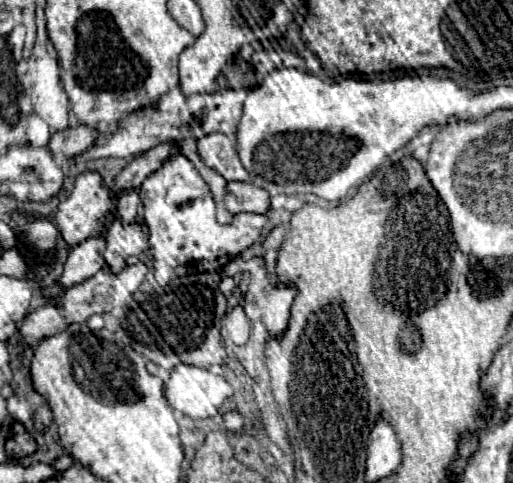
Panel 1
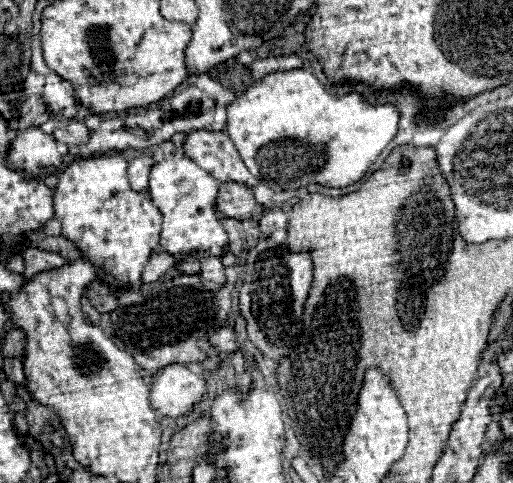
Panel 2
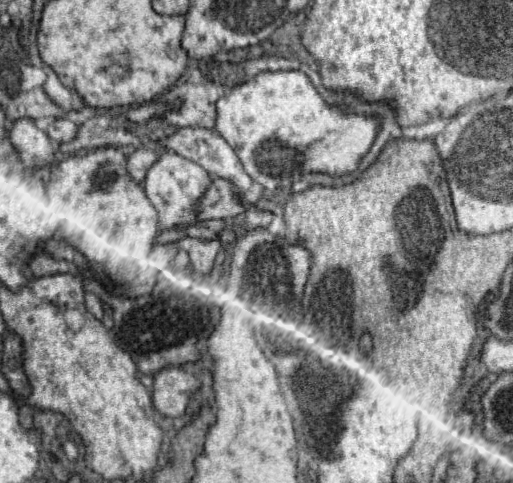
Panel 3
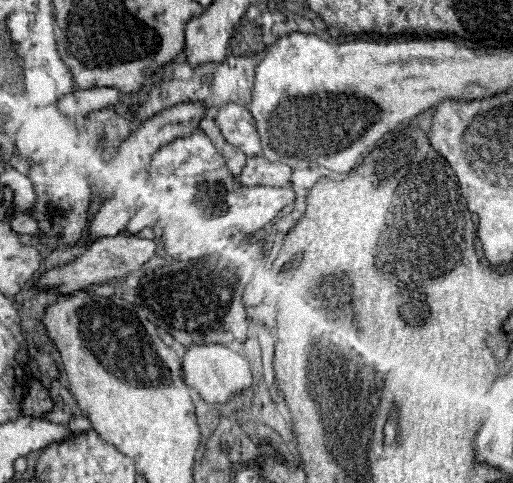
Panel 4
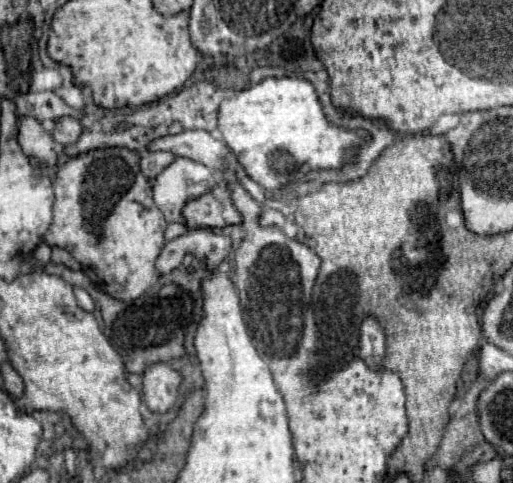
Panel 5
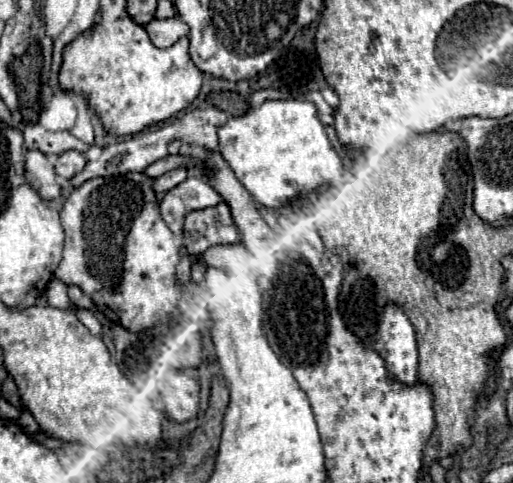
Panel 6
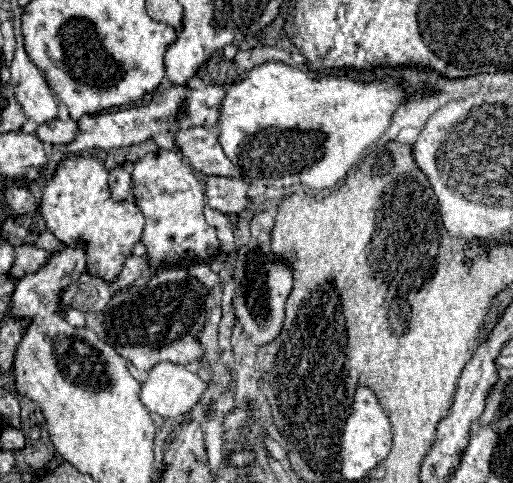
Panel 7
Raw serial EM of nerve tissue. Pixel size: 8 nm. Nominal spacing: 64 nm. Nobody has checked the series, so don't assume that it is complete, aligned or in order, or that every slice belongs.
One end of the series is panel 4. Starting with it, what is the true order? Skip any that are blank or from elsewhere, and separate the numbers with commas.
4, 1, 7, 2, 3, 5, 6

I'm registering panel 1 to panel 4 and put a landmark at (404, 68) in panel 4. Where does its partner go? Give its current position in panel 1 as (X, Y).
(397, 100)

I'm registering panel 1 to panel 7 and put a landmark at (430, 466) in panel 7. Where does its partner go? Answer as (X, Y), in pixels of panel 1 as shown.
(447, 474)

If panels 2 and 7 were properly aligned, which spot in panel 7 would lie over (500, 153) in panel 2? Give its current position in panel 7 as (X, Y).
(484, 147)

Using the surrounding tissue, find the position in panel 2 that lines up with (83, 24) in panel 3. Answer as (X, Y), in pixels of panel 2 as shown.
(89, 27)

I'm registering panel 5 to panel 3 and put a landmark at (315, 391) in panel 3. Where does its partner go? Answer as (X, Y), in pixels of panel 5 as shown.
(309, 388)

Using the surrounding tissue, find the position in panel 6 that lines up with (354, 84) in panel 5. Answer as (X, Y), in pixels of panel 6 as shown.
(357, 98)

